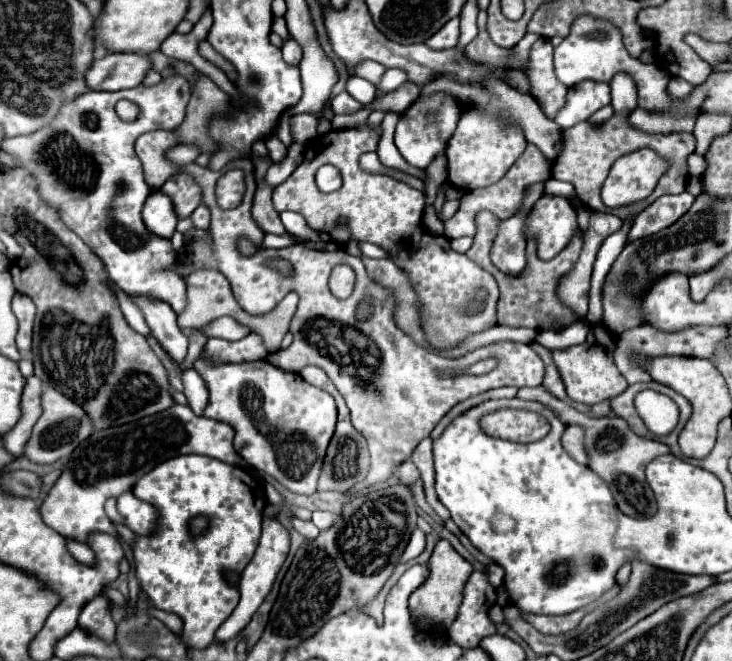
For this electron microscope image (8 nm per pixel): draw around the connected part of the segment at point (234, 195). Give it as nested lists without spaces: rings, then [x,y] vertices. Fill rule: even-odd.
[[[233,169],[223,174],[217,181],[215,195],[216,201],[222,209],[236,207],[242,201],[242,195],[244,195],[242,171]]]

